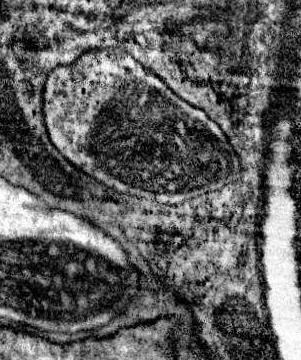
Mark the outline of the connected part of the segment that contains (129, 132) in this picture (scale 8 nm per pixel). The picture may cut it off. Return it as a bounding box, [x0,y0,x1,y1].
[42,49,240,205]

